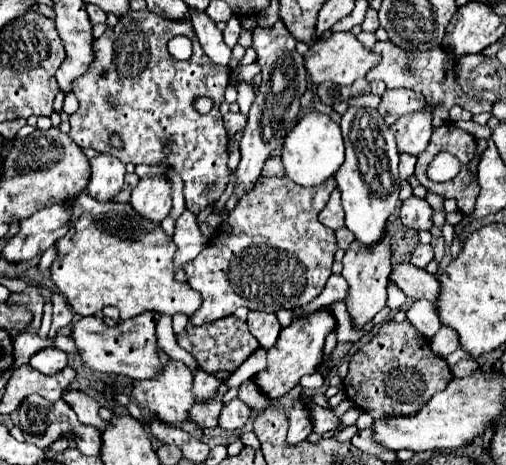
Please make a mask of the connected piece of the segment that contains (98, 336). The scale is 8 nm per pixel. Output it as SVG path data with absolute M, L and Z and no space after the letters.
M143 312L139 314L139 318L123 320L115 328L109 328L103 320L95 316L87 316L73 324L71 338L75 340L81 360L91 370L107 372L107 374L123 374L133 380L145 380L145 378L153 378L157 370L161 370L163 364L167 362L167 354L157 348L157 336L155 336L157 320L159 314Z

